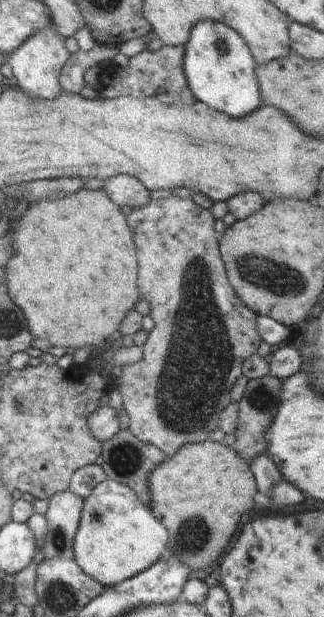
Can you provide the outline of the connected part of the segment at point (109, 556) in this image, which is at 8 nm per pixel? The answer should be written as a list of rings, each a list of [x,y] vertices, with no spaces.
[[[106,478],[100,482],[85,501],[85,522],[81,523],[81,534],[77,534],[78,563],[89,575],[104,587],[115,586],[120,582],[128,581],[136,574],[151,569],[153,564],[161,558],[160,555],[167,549],[169,535],[165,527],[153,516],[152,509],[140,498],[130,486]]]

